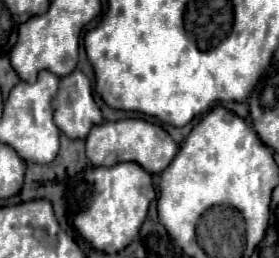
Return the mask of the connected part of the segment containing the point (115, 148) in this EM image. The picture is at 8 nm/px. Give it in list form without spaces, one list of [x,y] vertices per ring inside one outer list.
[[[124,118],[116,122],[102,122],[92,126],[90,134],[86,136],[86,156],[94,166],[114,166],[120,162],[138,162],[150,174],[162,172],[170,160],[176,156],[178,144],[170,138],[170,134],[142,118]]]

